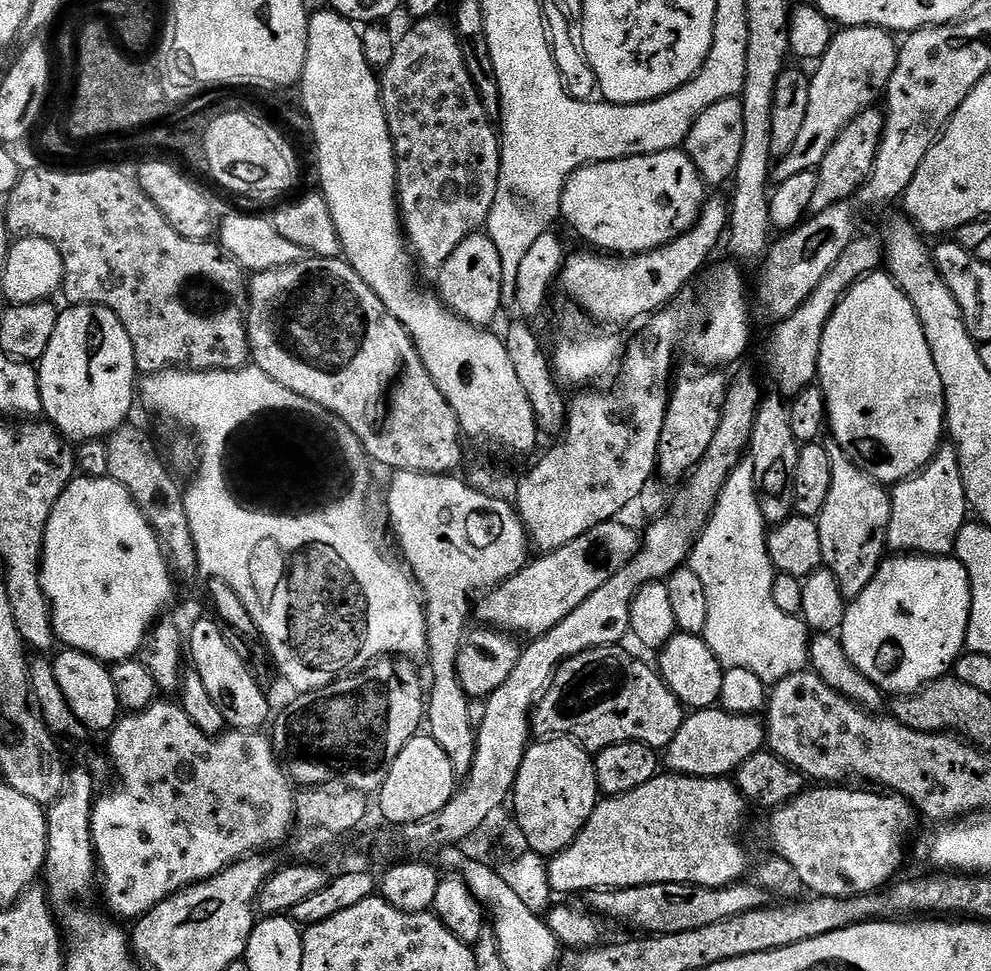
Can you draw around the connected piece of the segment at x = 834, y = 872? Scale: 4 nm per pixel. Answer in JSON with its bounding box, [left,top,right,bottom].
[768,786,917,898]

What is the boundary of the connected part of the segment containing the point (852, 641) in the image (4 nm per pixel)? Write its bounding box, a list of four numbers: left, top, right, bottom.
[838,554,972,698]

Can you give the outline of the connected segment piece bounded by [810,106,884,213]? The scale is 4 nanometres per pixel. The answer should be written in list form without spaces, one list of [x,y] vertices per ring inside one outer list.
[[[873,106],[867,108],[862,114],[858,114],[858,118],[854,118],[850,126],[846,126],[846,130],[838,134],[826,158],[822,158],[818,169],[818,183],[810,198],[810,209],[813,213],[830,210],[830,206],[851,201],[868,183],[870,174],[874,170],[874,162],[878,158],[878,146],[882,142],[884,133],[884,112],[878,109],[879,107]]]

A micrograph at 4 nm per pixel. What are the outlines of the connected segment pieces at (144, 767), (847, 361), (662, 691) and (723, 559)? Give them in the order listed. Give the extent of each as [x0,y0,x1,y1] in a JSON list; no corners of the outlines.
[[92,702,297,922],[818,270,946,486],[530,646,686,754],[690,458,809,686]]

